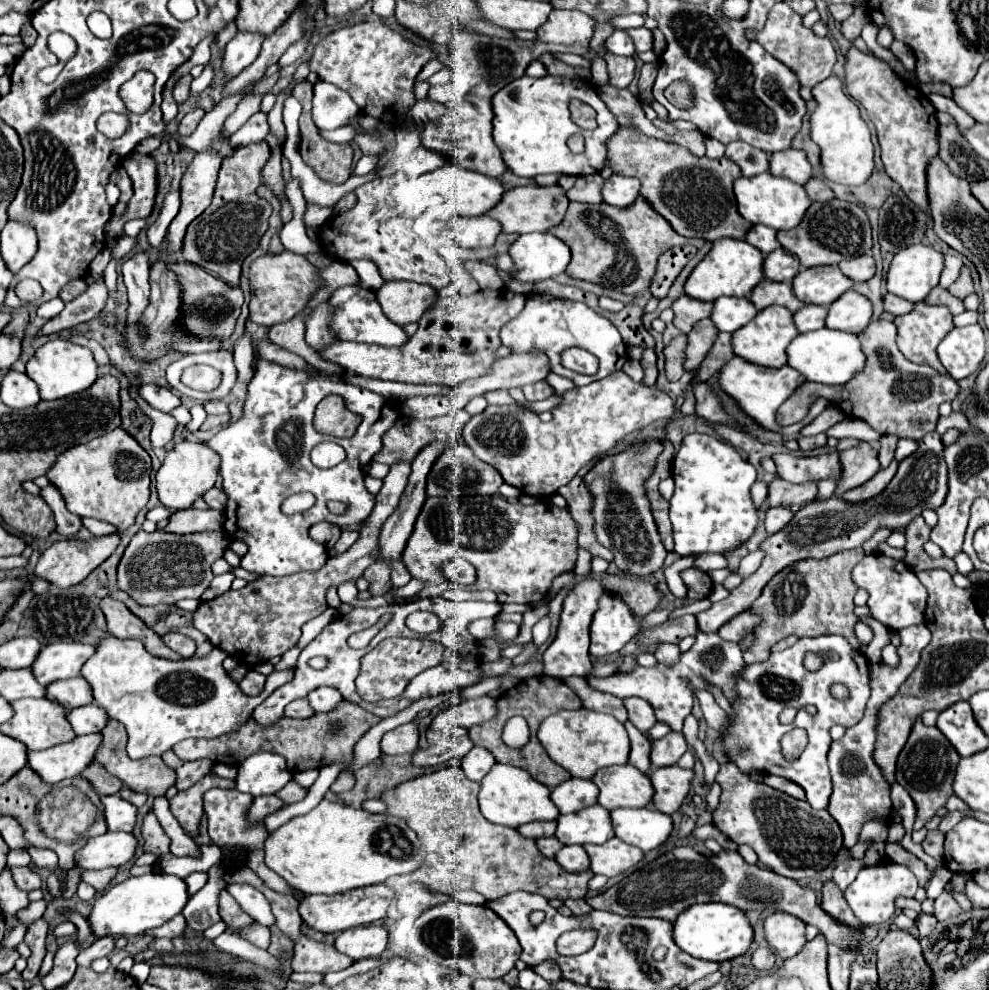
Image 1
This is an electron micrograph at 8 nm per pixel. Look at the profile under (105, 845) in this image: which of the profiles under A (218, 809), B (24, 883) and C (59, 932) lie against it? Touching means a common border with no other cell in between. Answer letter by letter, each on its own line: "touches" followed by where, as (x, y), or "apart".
A: apart
B: apart
C: apart

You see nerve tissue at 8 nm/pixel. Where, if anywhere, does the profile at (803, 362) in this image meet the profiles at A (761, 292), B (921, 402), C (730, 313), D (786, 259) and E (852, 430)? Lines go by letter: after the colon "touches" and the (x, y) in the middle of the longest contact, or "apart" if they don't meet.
A: apart
B: touches (850, 378)
C: apart
D: apart
E: apart

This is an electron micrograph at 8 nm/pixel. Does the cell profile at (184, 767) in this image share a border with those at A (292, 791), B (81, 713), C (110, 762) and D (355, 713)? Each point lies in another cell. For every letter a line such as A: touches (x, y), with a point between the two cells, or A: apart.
A: apart
B: apart
C: touches (170, 766)
D: touches (192, 760)

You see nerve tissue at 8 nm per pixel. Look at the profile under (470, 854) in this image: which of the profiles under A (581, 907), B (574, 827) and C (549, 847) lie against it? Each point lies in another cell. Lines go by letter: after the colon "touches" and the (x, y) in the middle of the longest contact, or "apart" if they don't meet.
A: touches (574, 898)
B: apart
C: touches (541, 851)

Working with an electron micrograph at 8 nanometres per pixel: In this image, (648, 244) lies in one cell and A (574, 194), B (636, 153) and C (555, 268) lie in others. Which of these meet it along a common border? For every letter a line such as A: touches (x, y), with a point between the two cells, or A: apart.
A: touches (585, 202)
B: touches (662, 216)
C: touches (565, 244)

